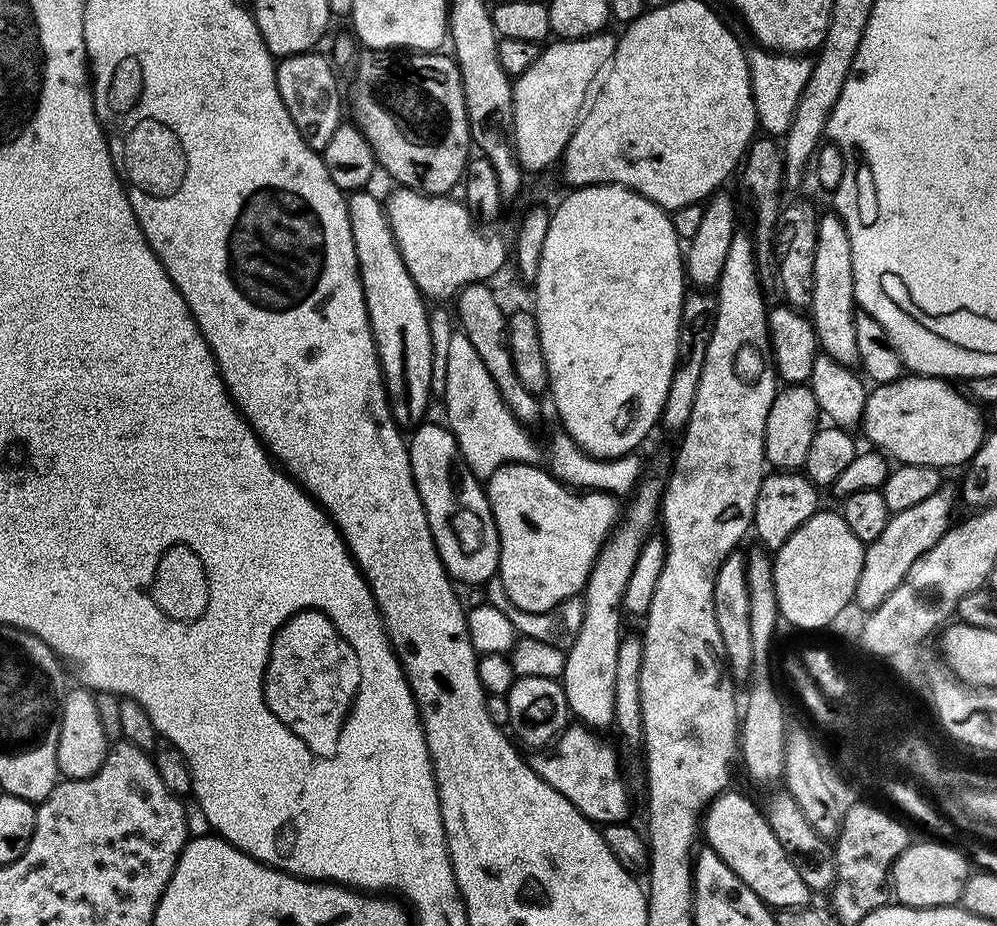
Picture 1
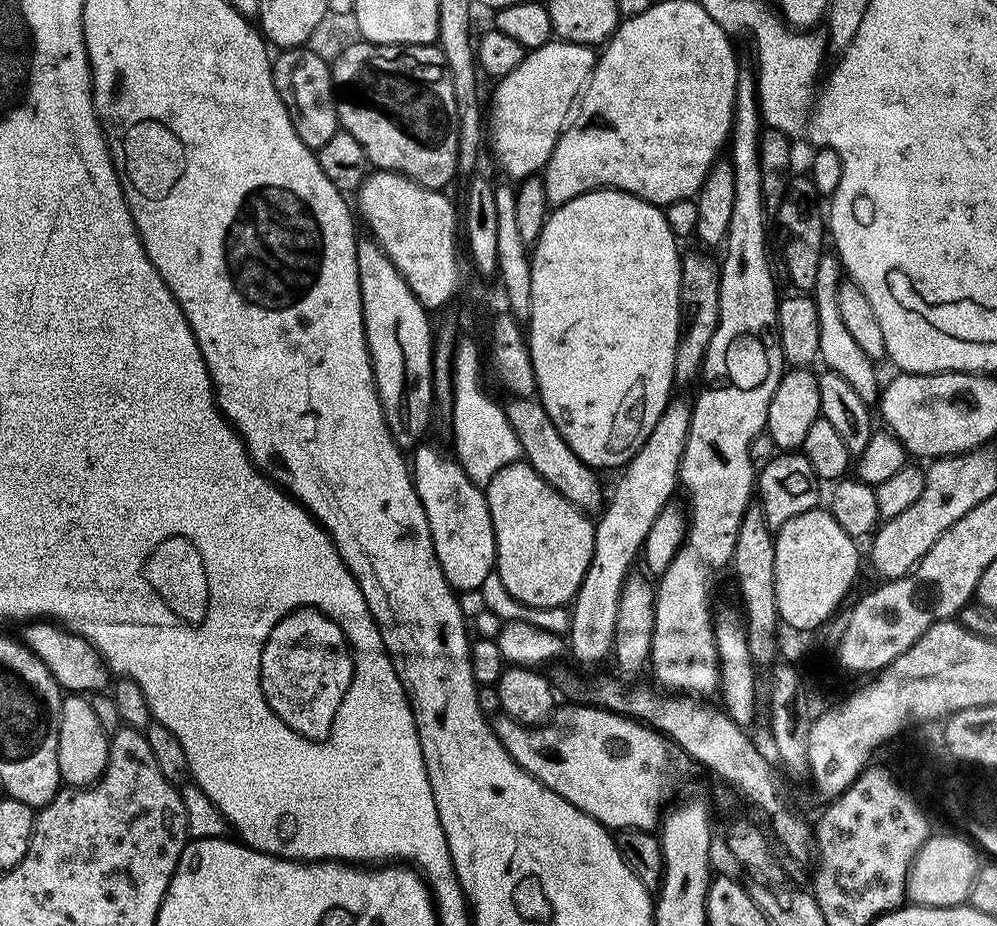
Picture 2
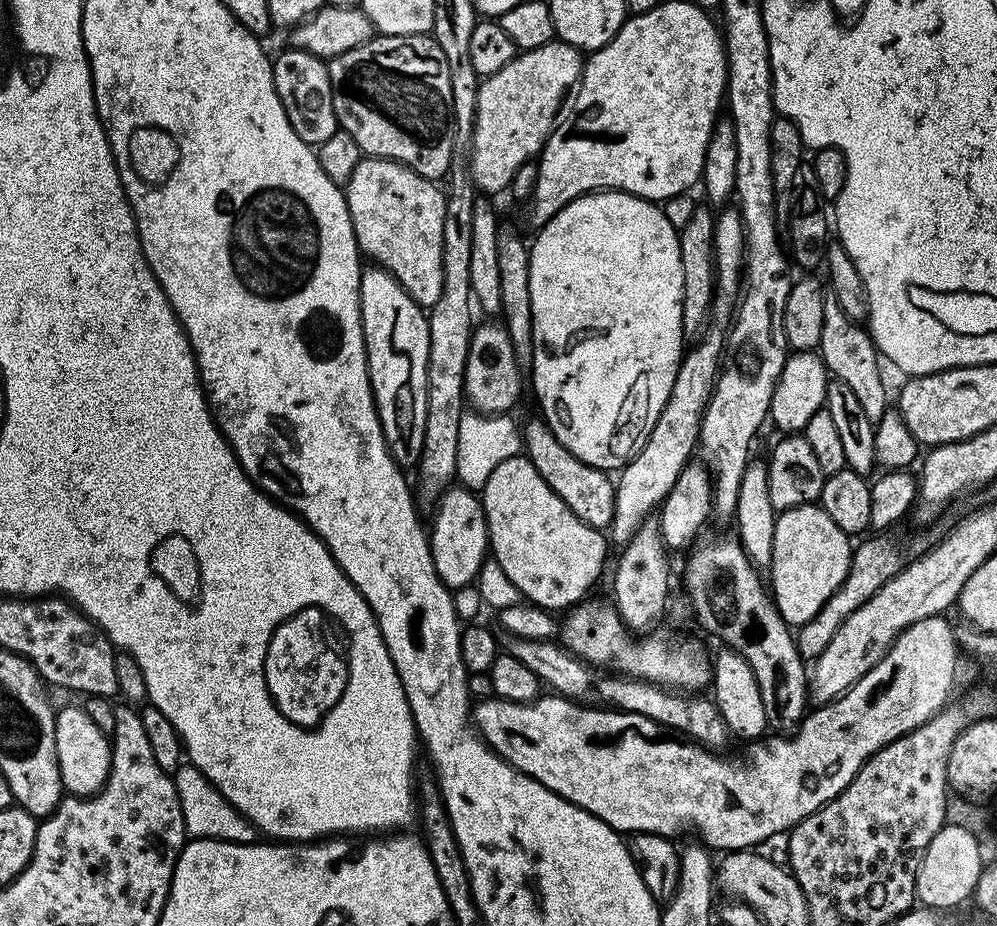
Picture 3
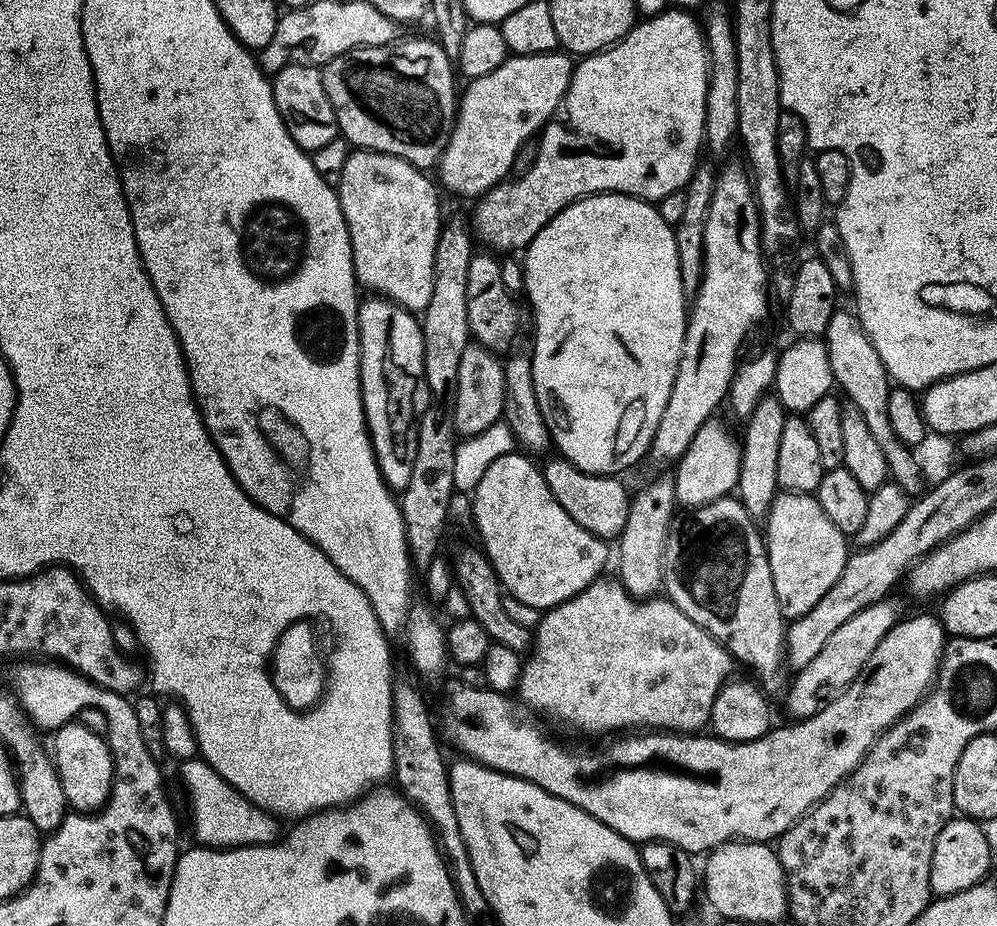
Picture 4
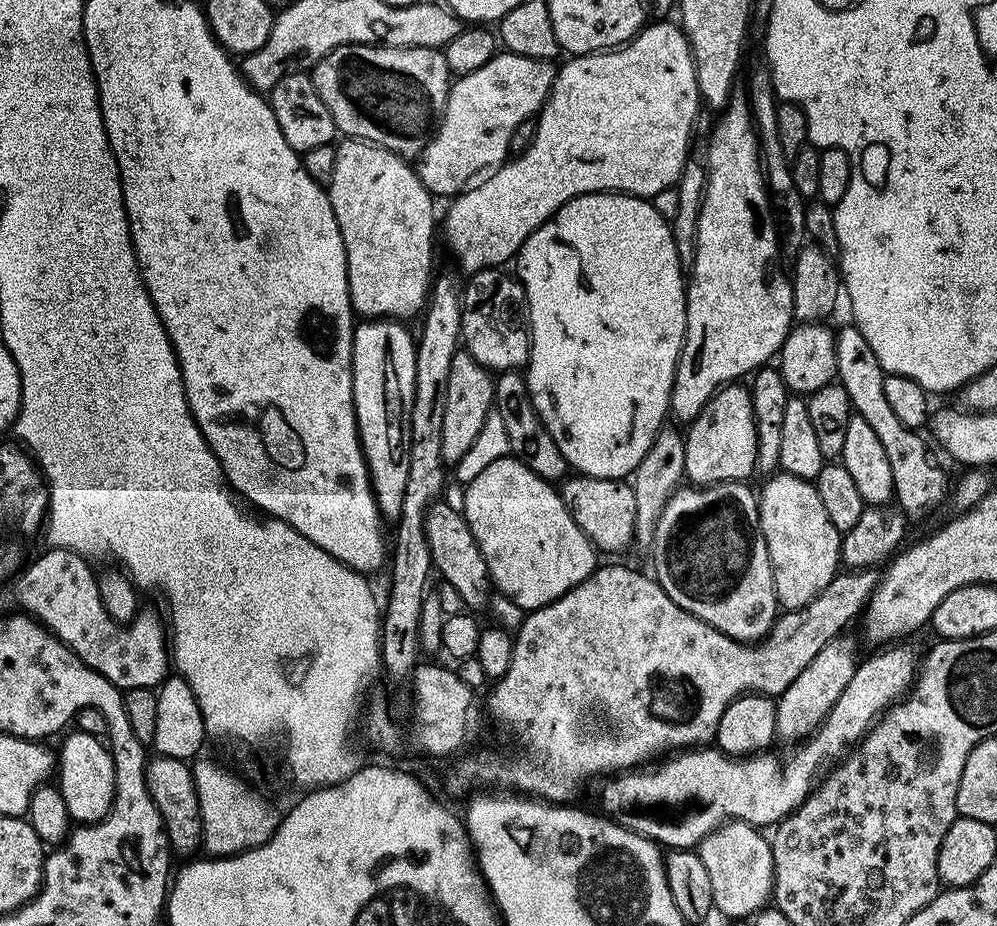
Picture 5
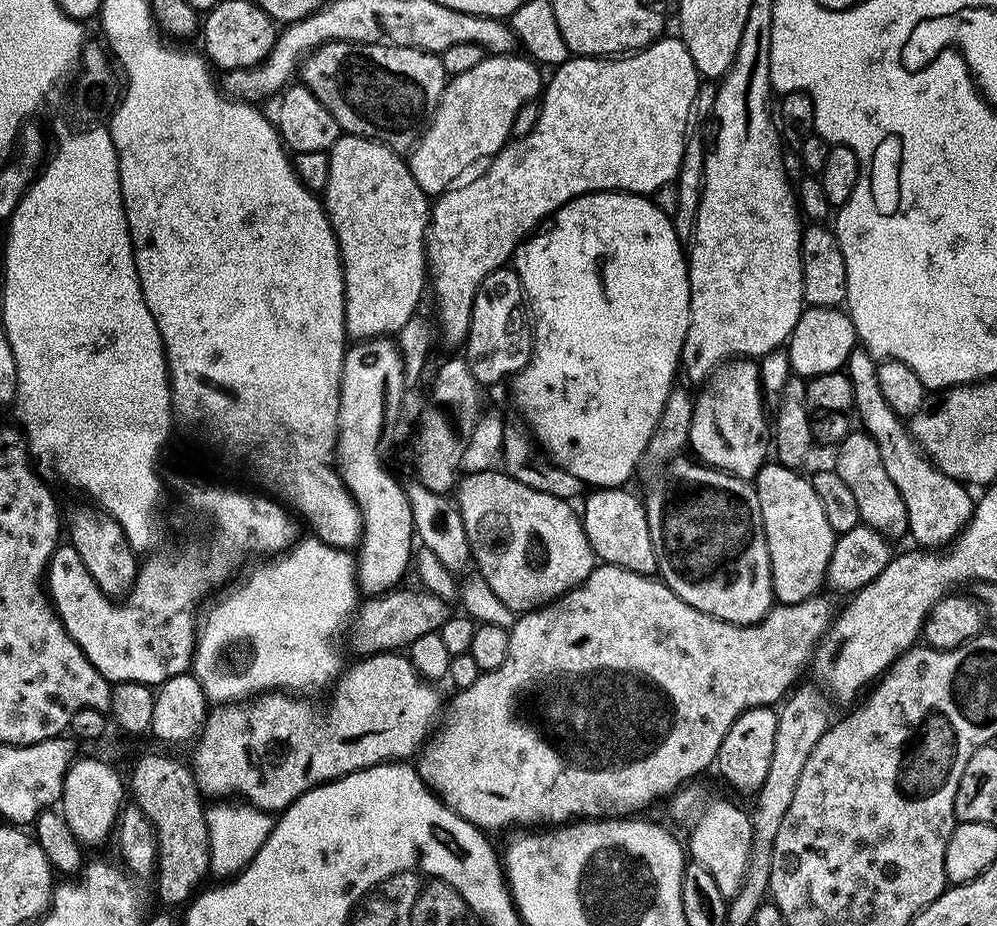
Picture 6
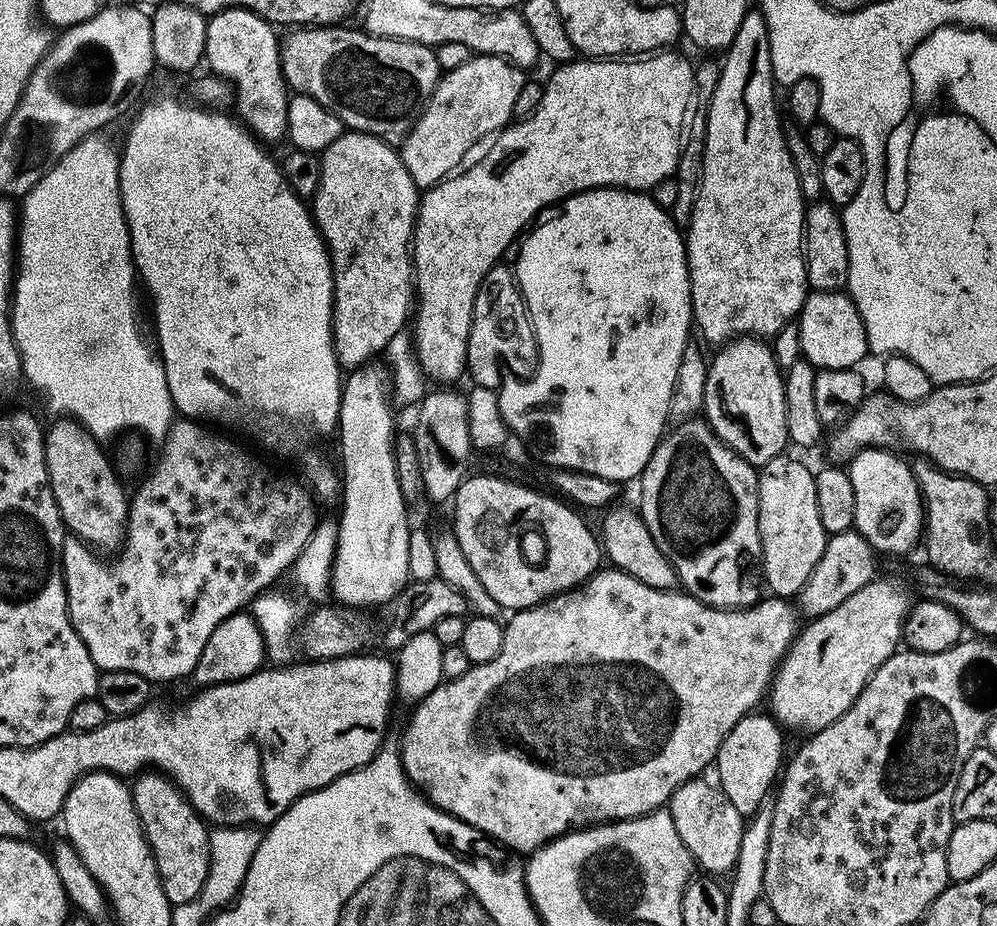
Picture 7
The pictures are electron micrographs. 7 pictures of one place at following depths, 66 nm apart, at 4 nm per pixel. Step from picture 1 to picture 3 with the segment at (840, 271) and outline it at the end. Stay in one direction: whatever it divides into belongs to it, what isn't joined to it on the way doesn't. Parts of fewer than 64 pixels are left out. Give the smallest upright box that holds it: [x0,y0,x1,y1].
[818,294,890,422]

